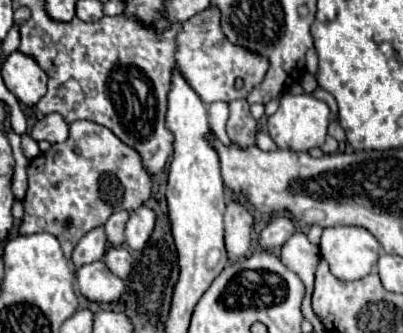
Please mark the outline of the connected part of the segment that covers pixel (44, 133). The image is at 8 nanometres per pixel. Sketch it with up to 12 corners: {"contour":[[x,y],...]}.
{"contour":[[60,113],[36,121],[30,135],[36,141],[64,143],[68,123]]}

